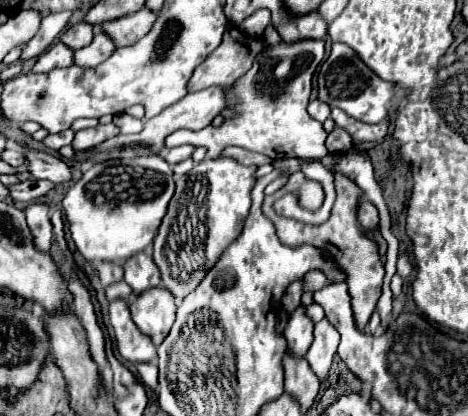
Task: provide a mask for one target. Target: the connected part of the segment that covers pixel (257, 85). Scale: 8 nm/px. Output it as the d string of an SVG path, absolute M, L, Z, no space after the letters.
M301 41L301 43L279 43L269 45L267 51L259 53L253 67L233 83L233 95L229 95L229 107L235 115L225 117L219 127L205 127L201 131L175 131L165 139L165 145L193 145L205 147L207 159L221 157L229 145L243 147L247 151L263 153L271 159L301 157L301 159L323 159L327 151L327 133L323 125L307 113L311 95L311 79L317 65L323 59L323 41Z

